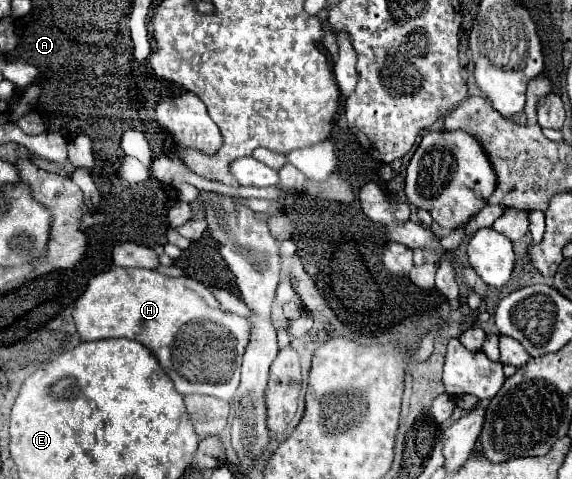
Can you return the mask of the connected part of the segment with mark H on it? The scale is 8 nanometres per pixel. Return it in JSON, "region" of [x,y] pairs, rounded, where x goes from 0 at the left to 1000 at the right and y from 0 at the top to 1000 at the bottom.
{"region":[[[203,557],[157,582],[150,608],[133,624],[126,662],[133,691],[147,712],[220,704],[248,716],[276,749],[283,770],[290,770],[290,783],[301,791],[311,820],[360,820],[402,837],[420,800],[423,737],[434,720],[437,683],[427,662],[388,649],[371,616],[360,595],[336,578],[290,578],[262,562]]]}

